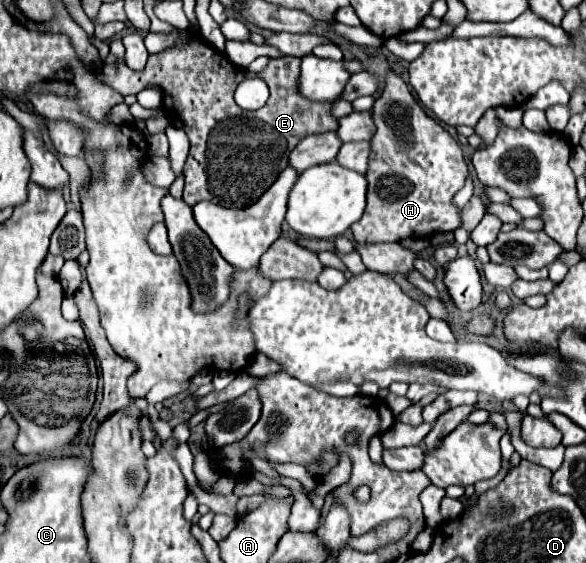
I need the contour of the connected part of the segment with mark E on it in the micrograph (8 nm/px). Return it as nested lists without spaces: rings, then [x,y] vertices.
[[[195,35],[173,49],[151,55],[141,73],[121,63],[101,67],[97,77],[121,95],[139,93],[149,85],[157,85],[163,91],[163,115],[173,127],[183,129],[191,141],[183,171],[183,201],[191,207],[199,201],[211,201],[221,207],[241,209],[255,203],[277,181],[289,163],[289,153],[301,139],[337,129],[339,119],[329,115],[335,101],[311,103],[311,99],[301,95],[297,87],[299,65],[301,59],[297,57],[271,59],[267,69],[257,73],[271,91],[269,101],[257,111],[245,111],[233,99],[237,85],[249,77],[247,71],[233,65],[221,51]]]

